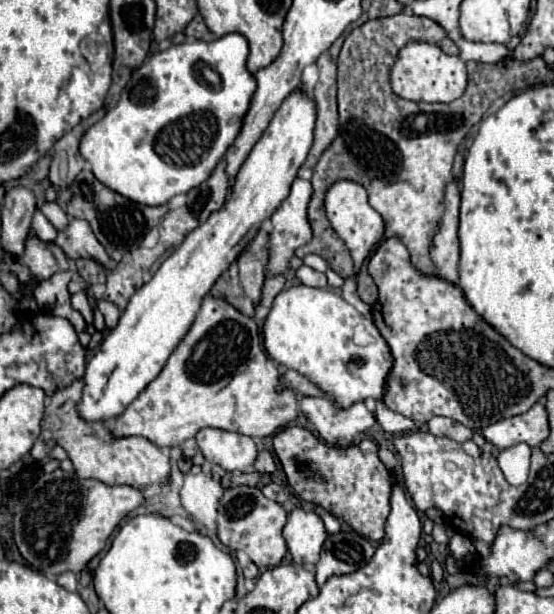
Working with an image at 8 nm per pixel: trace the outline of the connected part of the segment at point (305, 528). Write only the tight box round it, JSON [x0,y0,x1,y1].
[284,508,328,566]

